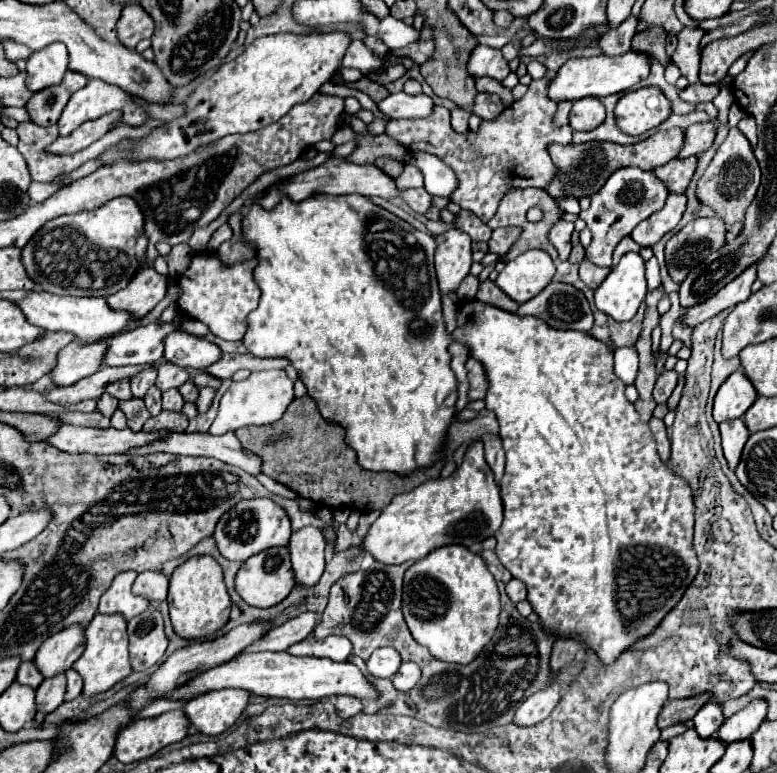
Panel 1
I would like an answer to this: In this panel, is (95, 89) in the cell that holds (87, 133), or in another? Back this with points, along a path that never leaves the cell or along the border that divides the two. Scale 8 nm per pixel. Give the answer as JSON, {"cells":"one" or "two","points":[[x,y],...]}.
{"cells":"two","points":[[59,135],[67,136],[74,132],[78,126],[84,124],[84,122],[97,120],[113,111],[120,111],[122,113],[118,124]]}

